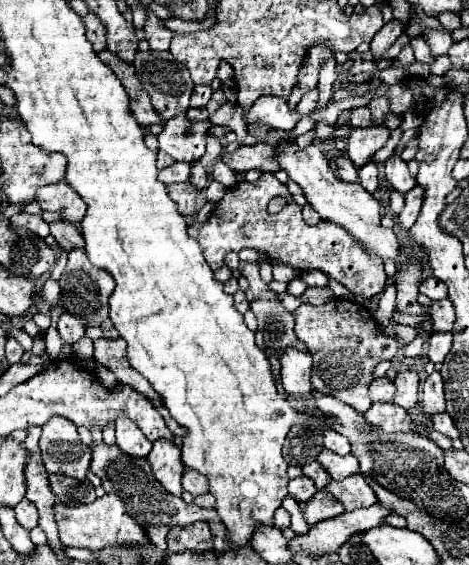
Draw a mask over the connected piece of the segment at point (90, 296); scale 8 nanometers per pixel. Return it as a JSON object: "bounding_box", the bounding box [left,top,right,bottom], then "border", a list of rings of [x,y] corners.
{"bounding_box":[59,251,113,327],"border":[[[71,251],[69,263],[65,267],[63,277],[59,279],[61,285],[61,307],[67,313],[75,313],[79,317],[87,317],[87,327],[99,327],[103,321],[109,319],[107,315],[107,299],[113,293],[111,275],[105,269],[97,269],[87,261],[85,251]]]}

